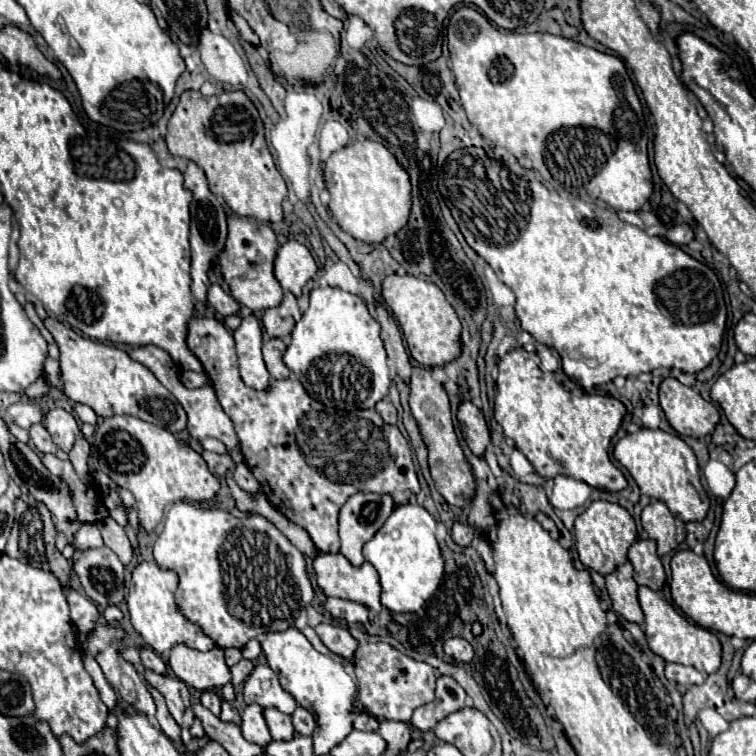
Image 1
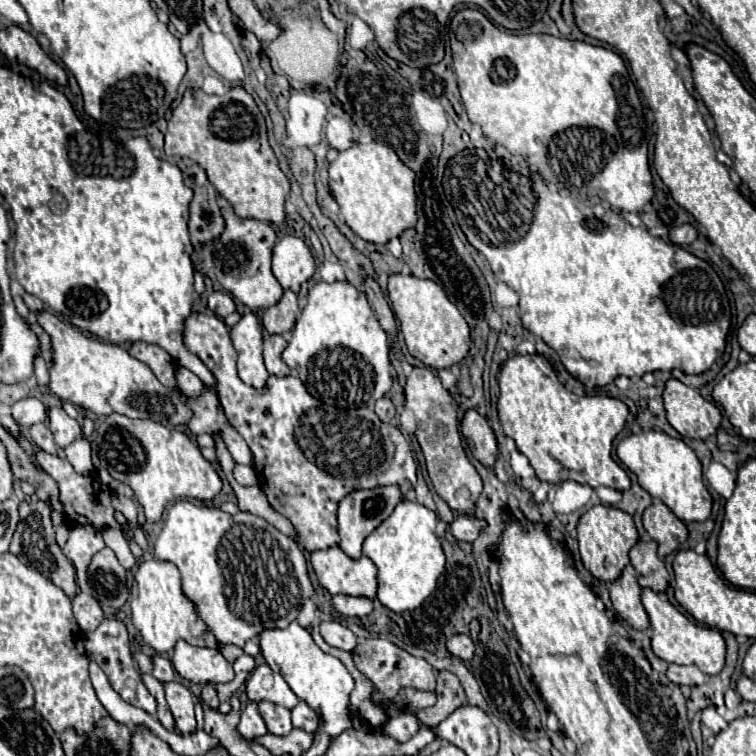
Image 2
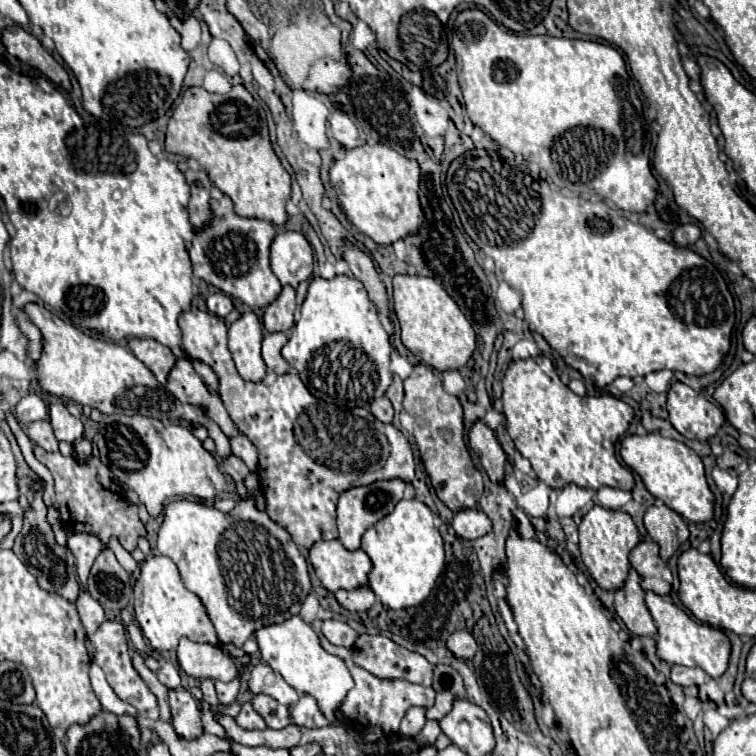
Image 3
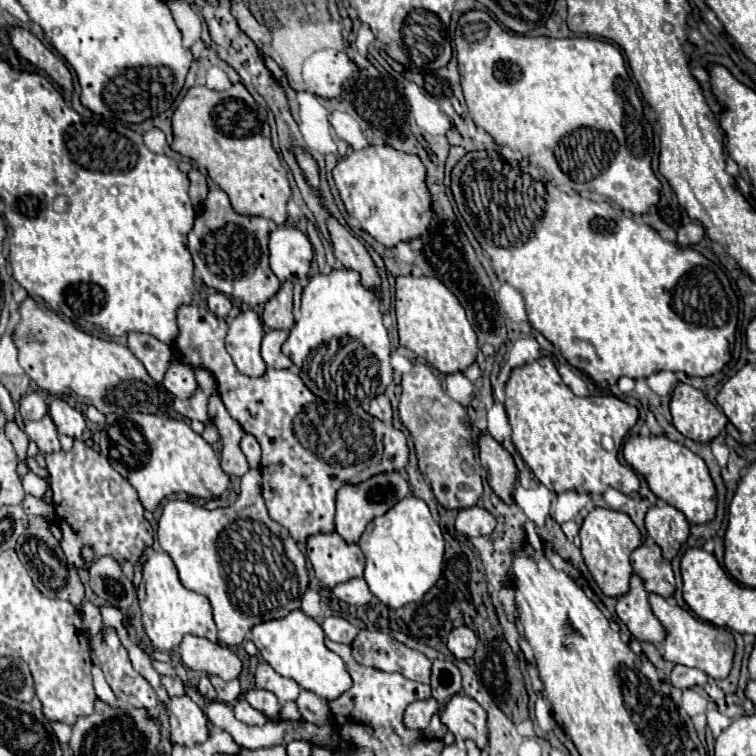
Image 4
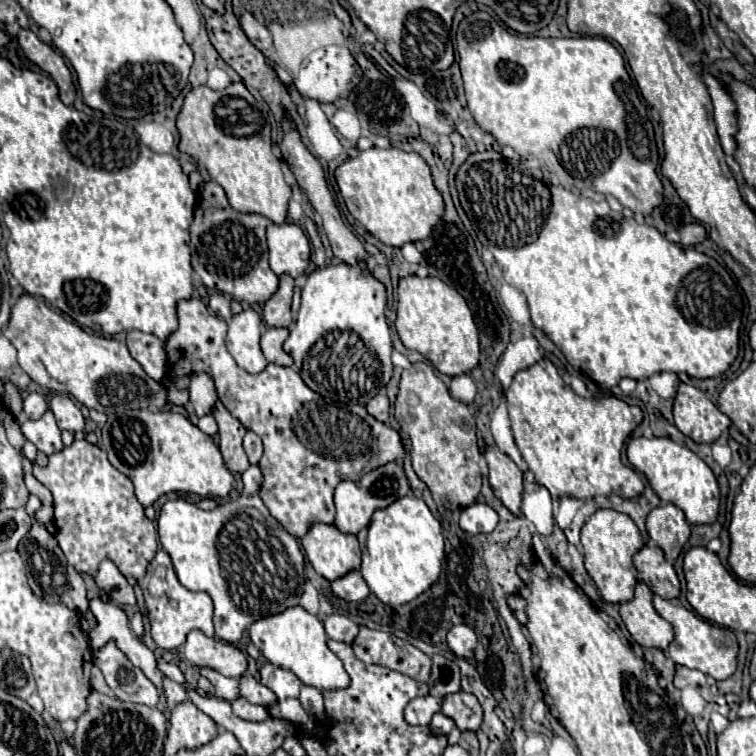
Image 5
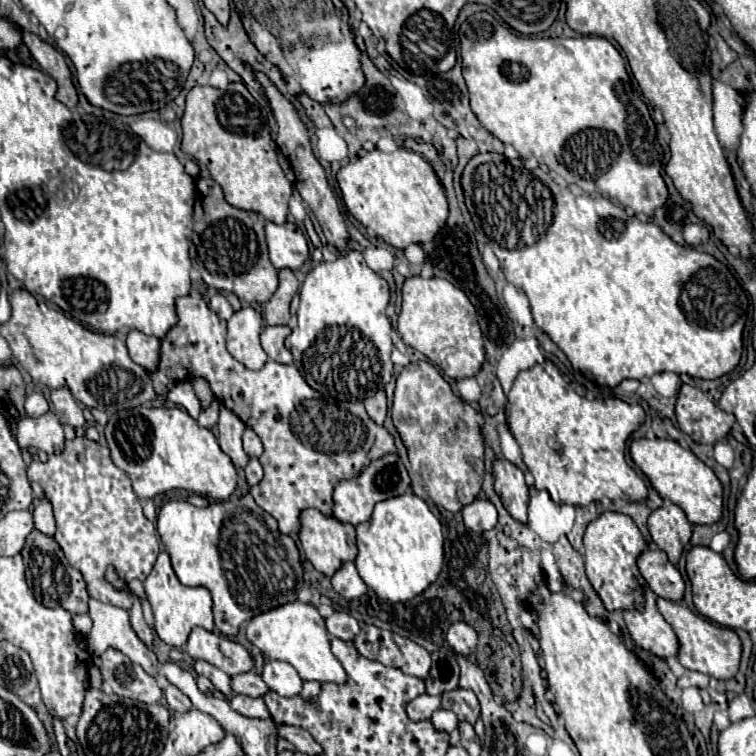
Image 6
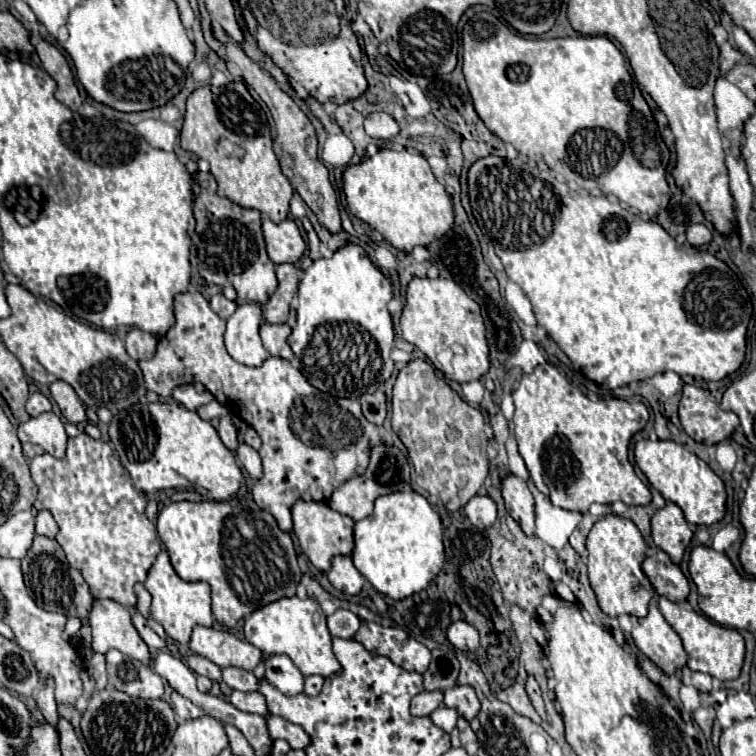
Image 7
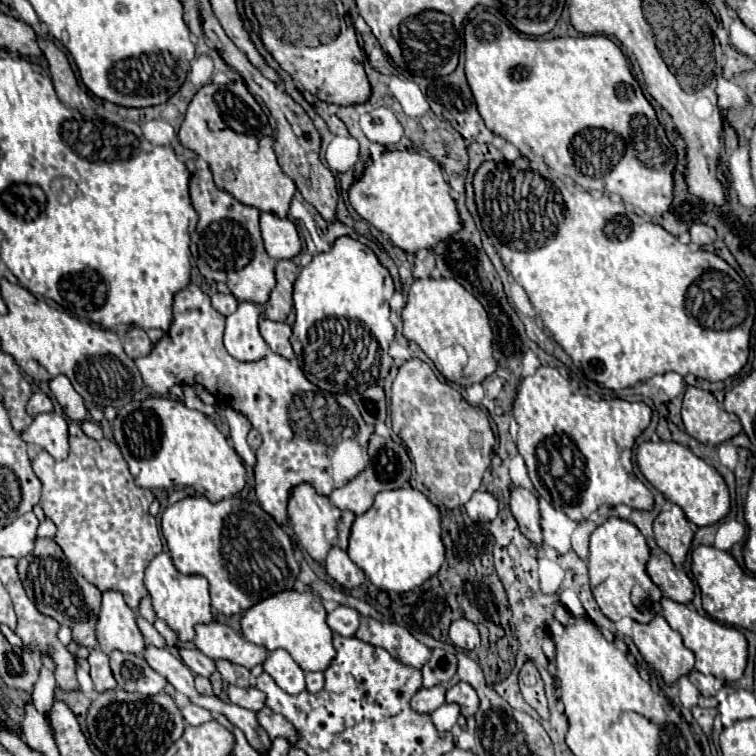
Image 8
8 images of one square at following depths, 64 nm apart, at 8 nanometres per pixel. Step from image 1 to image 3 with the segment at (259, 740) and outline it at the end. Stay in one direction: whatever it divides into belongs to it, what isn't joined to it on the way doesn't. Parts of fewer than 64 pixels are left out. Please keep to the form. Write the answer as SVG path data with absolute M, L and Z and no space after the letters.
M246 702L246 704L242 704L242 708L240 708L240 714L238 714L238 718L236 718L236 722L242 726L242 728L266 728L266 722L264 722L264 718L252 708L252 704L250 702Z

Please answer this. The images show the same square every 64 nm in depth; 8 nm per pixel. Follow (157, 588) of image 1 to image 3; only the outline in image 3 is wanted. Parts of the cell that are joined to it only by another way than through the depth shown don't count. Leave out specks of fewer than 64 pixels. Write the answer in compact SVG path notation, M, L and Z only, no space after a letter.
M154 554L140 566L138 588L142 590L142 594L134 602L134 618L154 650L158 652L174 650L182 636L196 642L208 642L212 646L220 644L216 638L214 624L202 600L182 584L178 568L172 560L168 560L168 556Z

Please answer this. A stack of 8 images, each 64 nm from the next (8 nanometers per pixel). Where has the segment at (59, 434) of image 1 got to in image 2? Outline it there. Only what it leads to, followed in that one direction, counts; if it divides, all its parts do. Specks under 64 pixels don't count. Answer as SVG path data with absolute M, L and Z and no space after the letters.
M54 406L48 410L48 428L54 434L54 440L58 446L66 448L68 444L72 444L76 438L82 436L82 426L78 424L78 420L70 418L62 406Z

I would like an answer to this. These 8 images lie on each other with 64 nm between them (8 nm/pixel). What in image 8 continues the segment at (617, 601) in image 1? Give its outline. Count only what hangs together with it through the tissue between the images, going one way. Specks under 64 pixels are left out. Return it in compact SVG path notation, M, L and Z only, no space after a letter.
M656 616L652 624L634 624L632 640L646 664L668 686L694 670L694 652L684 648L682 636L662 616Z

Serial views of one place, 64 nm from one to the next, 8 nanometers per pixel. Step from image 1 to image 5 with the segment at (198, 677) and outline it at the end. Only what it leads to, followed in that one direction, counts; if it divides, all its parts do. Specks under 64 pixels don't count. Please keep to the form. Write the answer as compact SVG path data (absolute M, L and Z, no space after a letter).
M192 630L184 644L184 658L194 666L208 666L224 676L240 678L248 668L248 658L234 644L210 638L200 630Z

